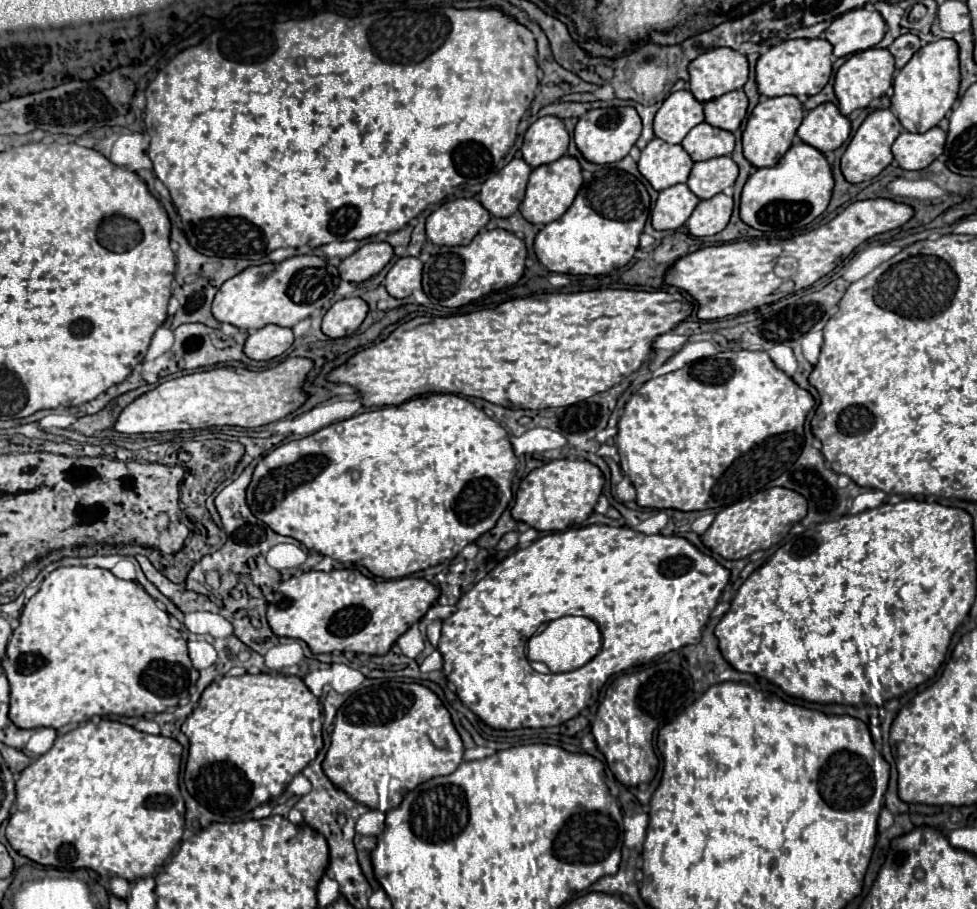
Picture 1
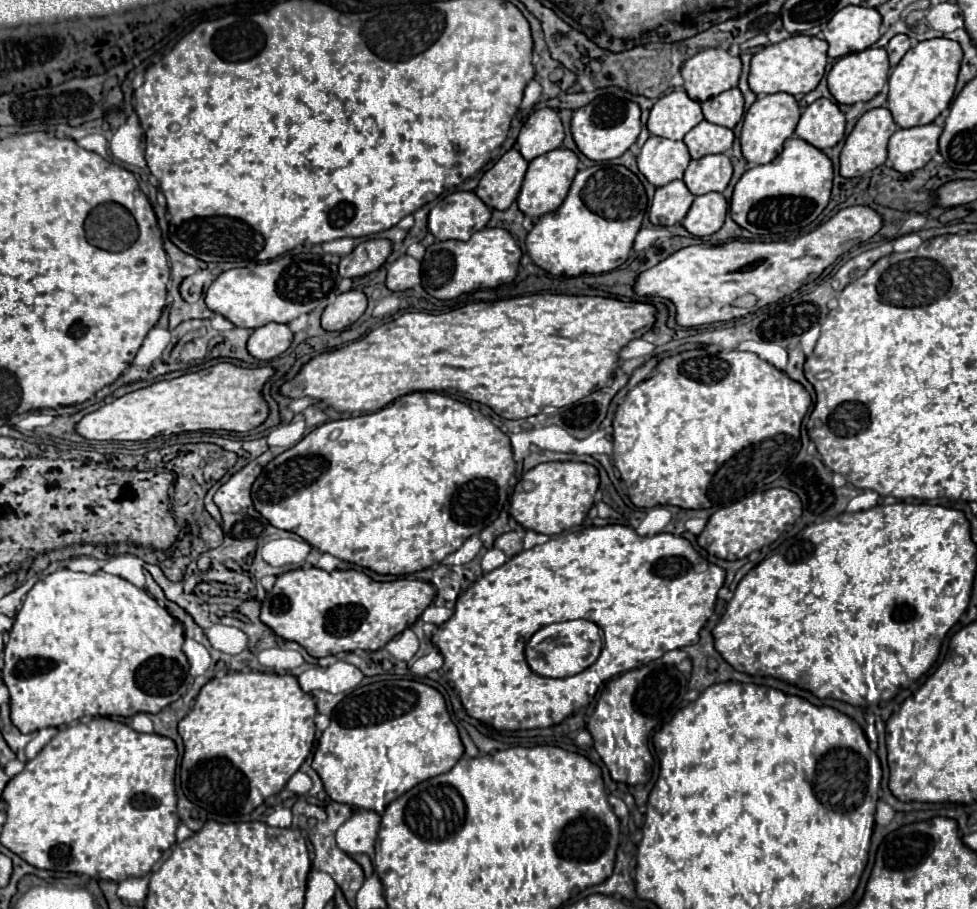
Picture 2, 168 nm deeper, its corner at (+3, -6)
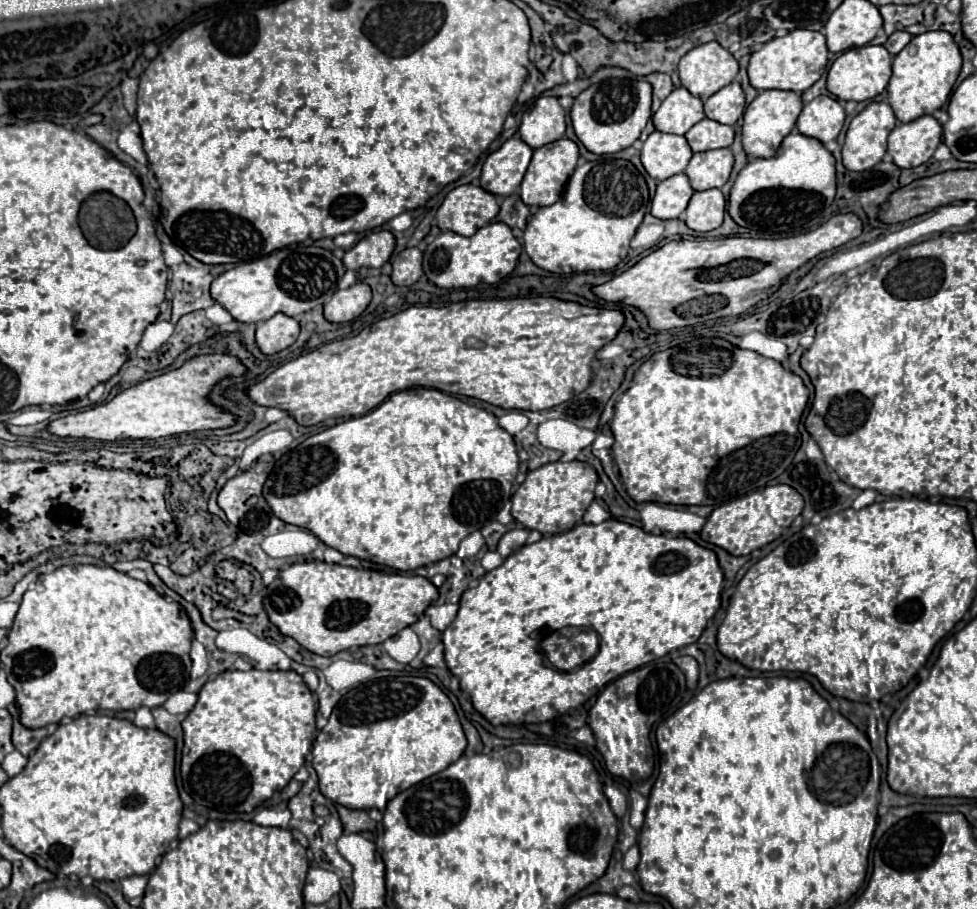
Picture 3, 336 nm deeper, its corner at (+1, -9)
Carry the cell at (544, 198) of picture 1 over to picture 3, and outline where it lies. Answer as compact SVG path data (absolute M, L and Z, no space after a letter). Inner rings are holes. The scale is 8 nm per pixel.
M562 137L560 141L542 145L540 149L534 149L532 161L528 165L528 171L522 179L522 187L520 187L520 197L526 205L536 205L536 207L544 207L544 205L552 205L560 199L562 189L568 181L568 177L572 175L574 167L578 163L578 145L572 139Z

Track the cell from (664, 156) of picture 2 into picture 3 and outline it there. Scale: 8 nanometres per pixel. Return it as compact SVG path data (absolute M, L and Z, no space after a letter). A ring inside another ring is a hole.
M662 131L650 133L642 147L642 165L652 179L668 179L682 173L692 157L692 149L682 135L670 135Z

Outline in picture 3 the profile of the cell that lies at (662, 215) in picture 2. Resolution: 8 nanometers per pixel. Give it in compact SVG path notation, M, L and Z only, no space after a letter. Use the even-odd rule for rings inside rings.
M684 173L672 175L658 183L652 199L652 215L658 219L676 219L686 209L694 189Z

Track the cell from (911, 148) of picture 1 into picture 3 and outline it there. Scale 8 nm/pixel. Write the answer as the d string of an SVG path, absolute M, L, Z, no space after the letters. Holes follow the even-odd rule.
M922 115L910 123L896 125L888 135L888 153L902 167L918 167L926 163L942 141L942 125L932 115Z

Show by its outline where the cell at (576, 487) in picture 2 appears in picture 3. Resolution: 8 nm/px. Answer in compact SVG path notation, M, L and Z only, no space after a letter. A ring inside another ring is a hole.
M556 461L556 463L548 463L542 465L534 471L530 471L524 479L524 483L518 487L518 491L512 497L512 517L522 523L526 529L536 529L542 535L556 535L556 533L564 533L568 529L572 529L576 523L582 521L584 511L588 509L588 505L594 501L594 487L598 483L598 475L594 471L594 467L590 467L588 463L582 465L582 461Z

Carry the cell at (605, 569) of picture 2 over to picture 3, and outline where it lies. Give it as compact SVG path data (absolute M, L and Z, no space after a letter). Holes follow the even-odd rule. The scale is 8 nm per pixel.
M608 519L600 525L588 525L588 523L578 523L572 529L558 533L558 535L548 535L544 539L540 539L534 545L524 545L518 551L514 551L510 557L504 559L504 563L492 571L488 571L476 587L470 587L464 591L462 599L460 599L460 609L458 609L458 617L454 619L454 623L442 633L442 643L444 643L444 661L448 665L448 669L460 679L460 687L468 691L472 705L476 711L480 711L492 725L504 725L504 723L542 723L542 721L552 721L560 715L564 715L568 709L580 707L584 701L588 701L592 695L596 695L606 683L614 681L616 677L634 671L638 667L642 667L644 663L664 657L666 653L680 649L684 645L696 643L698 637L702 635L706 623L714 617L714 613L720 607L720 593L723 589L724 575L716 553L712 549L704 549L698 543L694 543L688 537L664 537L664 535L652 535L646 533L644 529L618 521L618 519ZM562 627L592 627L598 637L600 637L600 645L598 645L598 653L584 665L580 665L574 671L558 671L550 665L544 663L544 653L540 651L540 641L546 637L548 631L556 631Z

